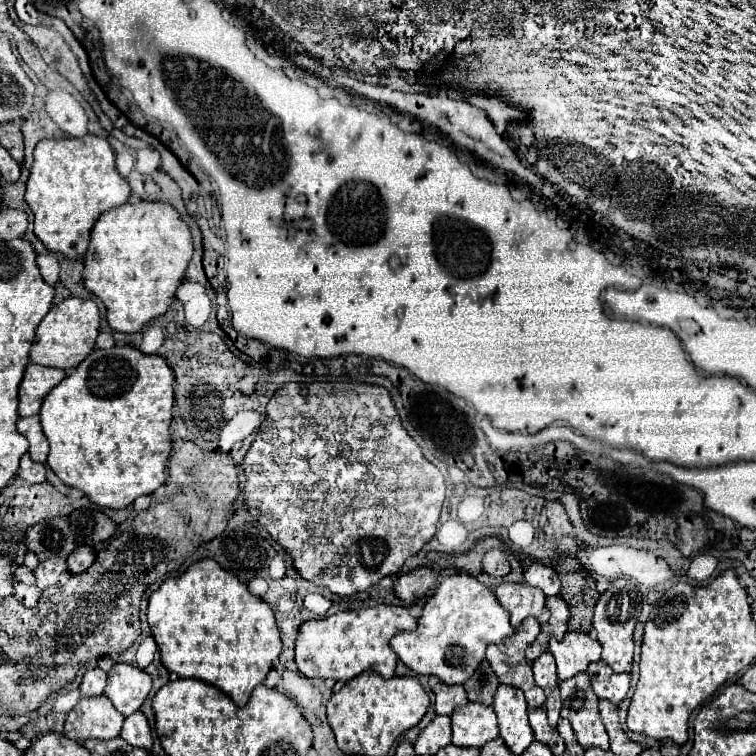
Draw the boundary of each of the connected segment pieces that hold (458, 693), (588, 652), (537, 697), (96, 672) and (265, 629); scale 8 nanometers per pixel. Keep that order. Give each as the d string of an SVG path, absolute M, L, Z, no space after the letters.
M435 677L429 679L429 685L435 693L435 711L439 715L451 715L455 707L463 707L469 703L463 685L445 685Z
M567 631L567 635L561 641L551 639L549 651L555 655L557 677L561 681L567 677L575 677L577 673L585 671L591 661L601 659L599 641L587 633L575 631Z
M527 617L511 637L503 639L499 645L491 643L487 647L487 661L499 683L521 689L529 707L541 707L545 703L545 693L535 685L531 663L525 657L527 645L535 641L539 631L539 621L535 617Z
M91 669L91 671L87 671L85 677L83 677L83 681L81 681L81 685L79 685L81 697L103 695L105 683L107 683L107 673L103 669Z
M201 559L199 563L193 563L181 577L167 579L155 593L151 593L147 621L151 635L157 641L161 663L167 667L167 671L173 671L183 679L199 679L213 685L215 689L229 695L237 707L243 707L249 701L251 691L263 683L265 675L273 667L273 661L281 653L281 639L273 609L263 599L251 595L245 583L241 583L233 573L225 571L213 559Z

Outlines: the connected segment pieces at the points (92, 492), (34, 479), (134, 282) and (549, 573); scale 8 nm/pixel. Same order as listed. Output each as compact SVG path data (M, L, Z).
M129 345L95 349L75 367L51 393L41 407L41 427L51 445L49 467L69 487L83 491L93 503L109 509L125 509L139 495L151 495L165 483L167 459L171 453L171 407L173 371L165 357L145 355Z
M29 453L21 457L21 467L19 467L19 477L23 477L29 483L43 483L45 481L45 465L35 463Z
M137 201L137 203L125 203L121 207L115 207L111 211L105 211L91 229L89 247L83 259L83 285L87 291L91 291L95 297L99 297L107 307L107 321L113 331L121 333L137 333L147 325L151 319L163 315L175 297L177 285L185 277L185 269L189 265L189 259L193 255L193 241L191 231L187 223L179 217L175 207L169 203L159 201Z
M537 561L525 569L525 581L529 585L543 589L545 595L559 595L559 589L561 589L561 581L559 581L557 571L543 565L543 563L537 563Z

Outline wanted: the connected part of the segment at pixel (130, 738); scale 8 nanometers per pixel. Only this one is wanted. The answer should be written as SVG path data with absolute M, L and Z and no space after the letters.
M137 711L137 713L133 713L125 719L123 729L121 729L121 737L133 747L141 747L141 749L147 749L147 751L153 747L149 723L147 723L147 717L141 711Z

